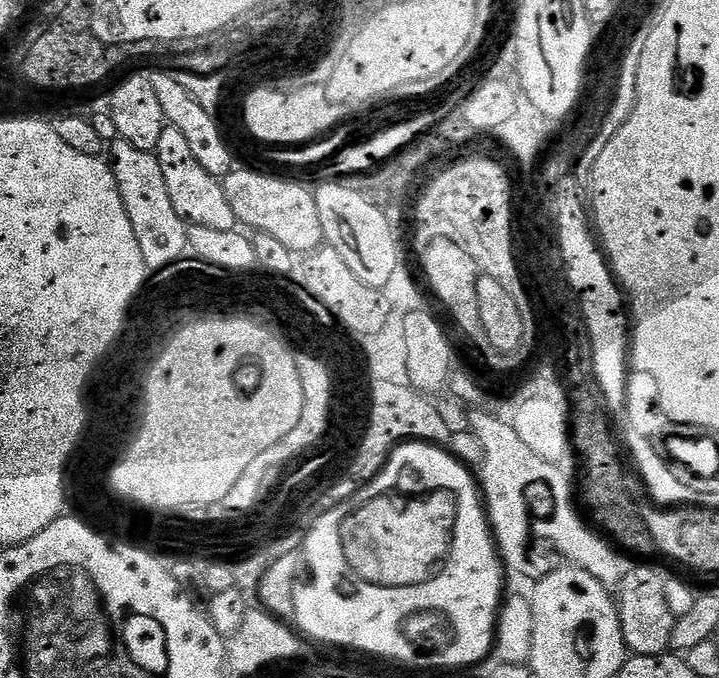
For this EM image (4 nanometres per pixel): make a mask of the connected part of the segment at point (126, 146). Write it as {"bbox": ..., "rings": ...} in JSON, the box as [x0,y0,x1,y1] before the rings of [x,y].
{"bbox":[110,138,189,271],"rings":[[[119,138],[111,141],[110,163],[118,194],[126,206],[130,226],[134,226],[134,238],[138,238],[138,250],[142,250],[144,264],[150,271],[160,271],[161,265],[172,264],[189,251],[189,225],[174,210],[170,202],[170,193],[166,187],[166,177],[162,175],[162,165],[158,163],[155,152],[138,150],[130,142]]]}

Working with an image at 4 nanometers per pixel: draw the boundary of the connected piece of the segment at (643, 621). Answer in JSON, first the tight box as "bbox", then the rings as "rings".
{"bbox":[618,567,676,656],"rings":[[[629,567],[618,585],[622,638],[631,655],[663,656],[672,648],[672,631],[676,625],[676,616],[666,602],[665,579],[665,573],[660,573],[656,568]]]}

